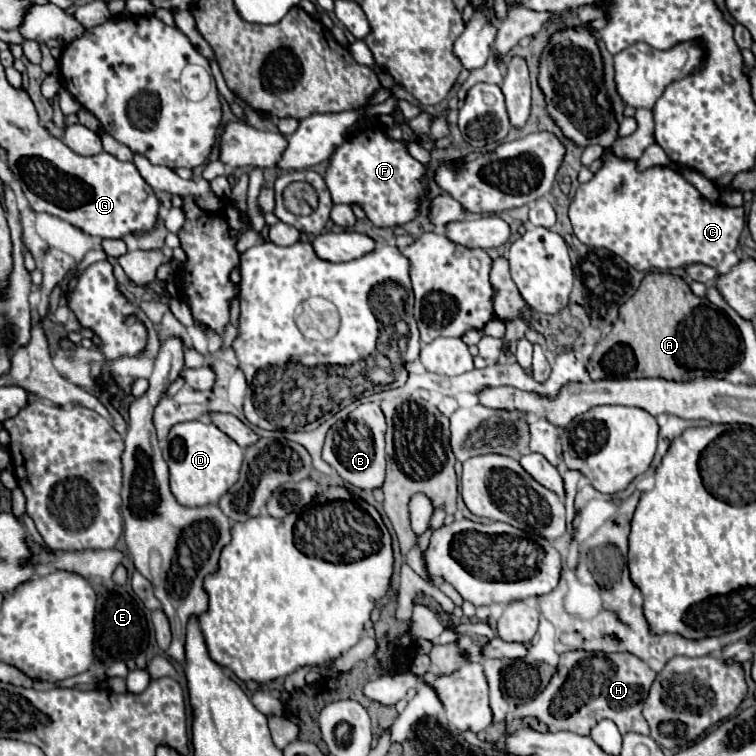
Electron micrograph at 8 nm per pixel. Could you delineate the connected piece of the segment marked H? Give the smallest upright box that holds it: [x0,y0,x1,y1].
[506,651,656,735]

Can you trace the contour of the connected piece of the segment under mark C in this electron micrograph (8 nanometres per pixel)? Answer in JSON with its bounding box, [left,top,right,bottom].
[570,153,746,271]

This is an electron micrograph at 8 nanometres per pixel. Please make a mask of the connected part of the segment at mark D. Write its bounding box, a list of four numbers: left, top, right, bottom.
[162,421,242,507]

